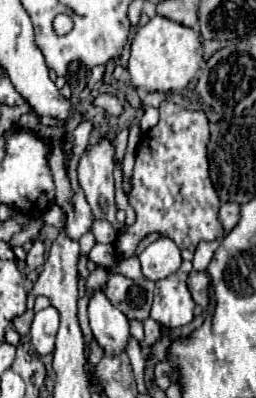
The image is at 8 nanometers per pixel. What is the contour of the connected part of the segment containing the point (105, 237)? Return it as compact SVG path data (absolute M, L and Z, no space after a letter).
M98 222L98 224L92 224L90 232L94 234L94 238L102 244L112 244L116 240L116 230L110 222Z

